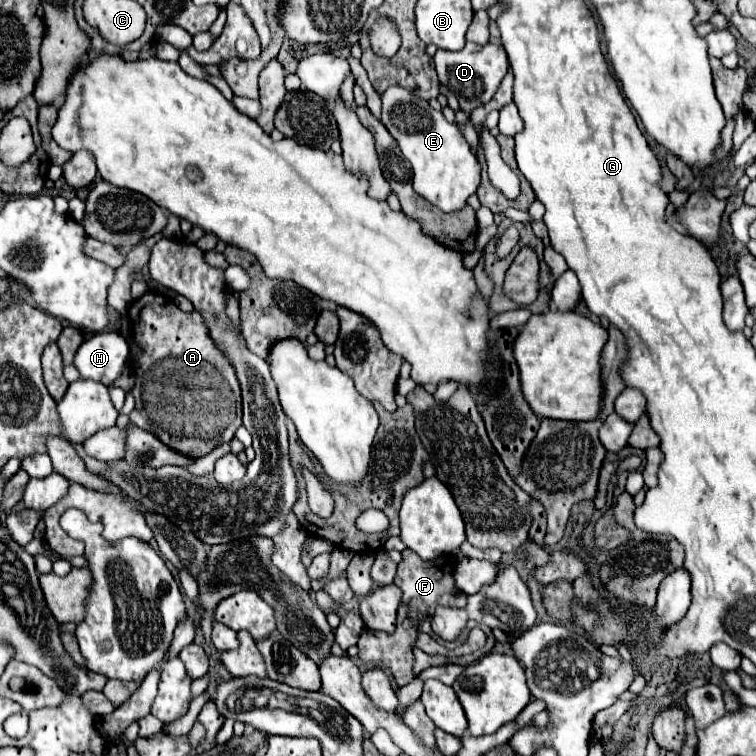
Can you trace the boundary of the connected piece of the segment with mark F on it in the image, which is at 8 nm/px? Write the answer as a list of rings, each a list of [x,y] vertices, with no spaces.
[[[404,550],[402,552],[402,562],[398,564],[396,570],[396,578],[394,584],[402,588],[404,596],[402,596],[402,604],[398,608],[398,622],[396,622],[396,630],[392,634],[388,632],[376,632],[376,630],[362,630],[360,642],[358,642],[358,658],[366,664],[366,666],[380,666],[390,670],[394,682],[398,686],[406,686],[408,682],[414,680],[414,672],[412,672],[412,644],[416,640],[416,636],[420,632],[428,632],[430,634],[430,616],[432,610],[442,604],[442,606],[454,606],[454,608],[464,608],[466,606],[466,594],[460,592],[454,586],[452,574],[450,574],[450,566],[440,568],[434,562],[424,562],[422,558],[418,558],[412,550]]]

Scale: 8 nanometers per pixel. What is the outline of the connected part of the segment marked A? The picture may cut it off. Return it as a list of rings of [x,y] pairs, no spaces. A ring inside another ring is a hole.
[[[146,292],[140,300],[132,302],[130,322],[130,336],[140,348],[140,354],[132,356],[134,388],[130,394],[136,400],[136,408],[130,414],[130,422],[188,458],[200,458],[212,448],[230,442],[236,428],[242,424],[240,386],[234,376],[234,368],[216,348],[214,340],[210,340],[208,328],[202,324],[198,312],[182,312],[170,298]]]

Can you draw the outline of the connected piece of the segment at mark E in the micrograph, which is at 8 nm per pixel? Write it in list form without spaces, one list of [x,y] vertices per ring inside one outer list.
[[[398,84],[382,94],[382,124],[396,138],[404,158],[414,170],[414,190],[442,212],[454,212],[466,206],[468,196],[480,186],[480,164],[464,140],[460,128],[450,124],[442,112],[418,98],[410,88]]]

